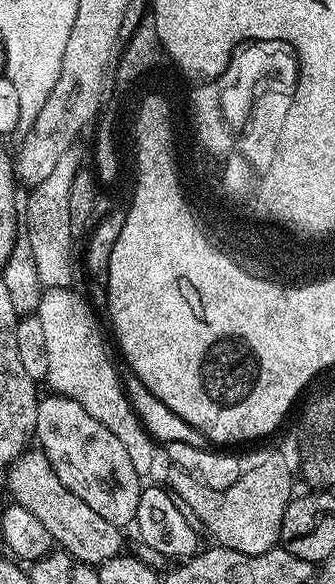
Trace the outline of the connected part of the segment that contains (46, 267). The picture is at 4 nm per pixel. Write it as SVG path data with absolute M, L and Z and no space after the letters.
M77 149L67 150L58 160L46 180L29 191L26 225L31 243L33 264L38 278L46 288L65 288L71 285L72 241L74 235L70 224L70 187L74 176L82 168Z

